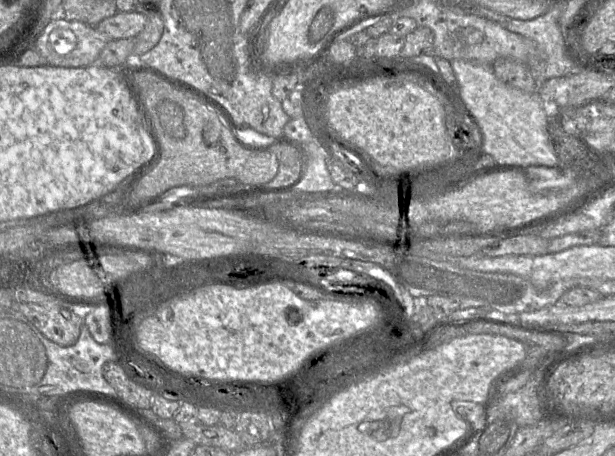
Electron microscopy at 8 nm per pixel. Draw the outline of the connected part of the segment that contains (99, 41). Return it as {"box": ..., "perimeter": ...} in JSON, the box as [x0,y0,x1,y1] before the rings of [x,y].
{"box":[35,19,110,67],"perimeter":[[[66,19],[51,20],[36,40],[35,49],[46,60],[47,65],[56,67],[82,67],[99,64],[98,57],[110,40],[99,33],[95,26]]]}

